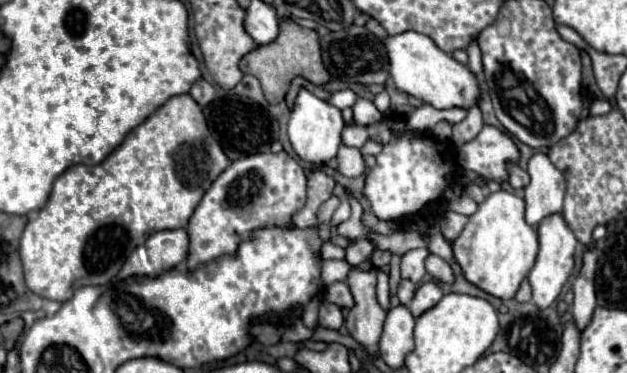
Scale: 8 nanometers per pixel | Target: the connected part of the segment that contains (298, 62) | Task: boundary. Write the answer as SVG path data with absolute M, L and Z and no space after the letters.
M283 18L279 22L279 36L271 44L245 54L239 62L239 68L241 68L241 72L247 72L247 74L253 74L259 78L259 82L263 86L263 94L269 104L283 102L285 94L291 86L291 80L297 76L303 76L311 84L329 82L329 74L321 62L321 48L319 48L317 32L309 30L309 28L301 28L299 24L295 24L289 18Z

